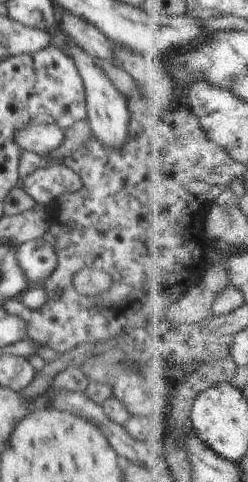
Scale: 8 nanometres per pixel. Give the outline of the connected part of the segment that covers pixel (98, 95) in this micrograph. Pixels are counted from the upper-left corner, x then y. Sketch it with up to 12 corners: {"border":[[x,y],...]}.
{"border":[[66,36],[86,90],[93,136],[119,151],[130,138],[125,96]]}

